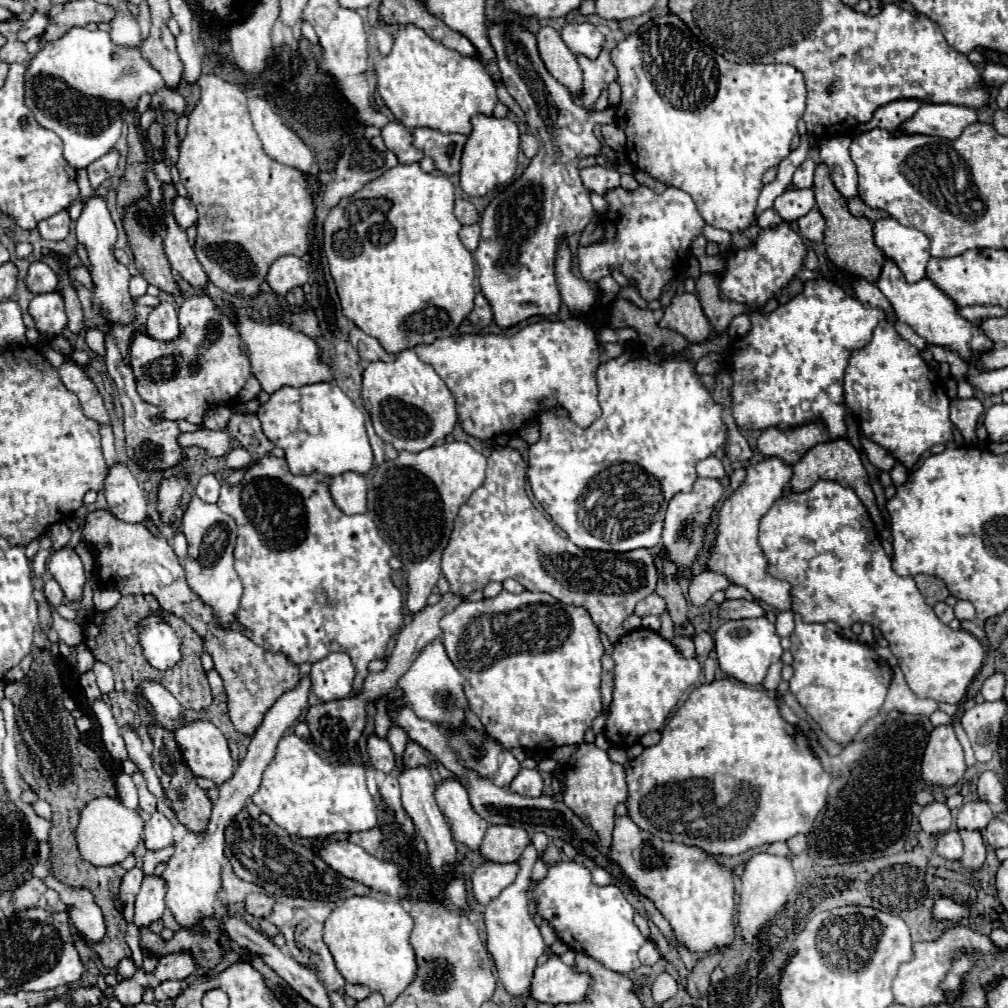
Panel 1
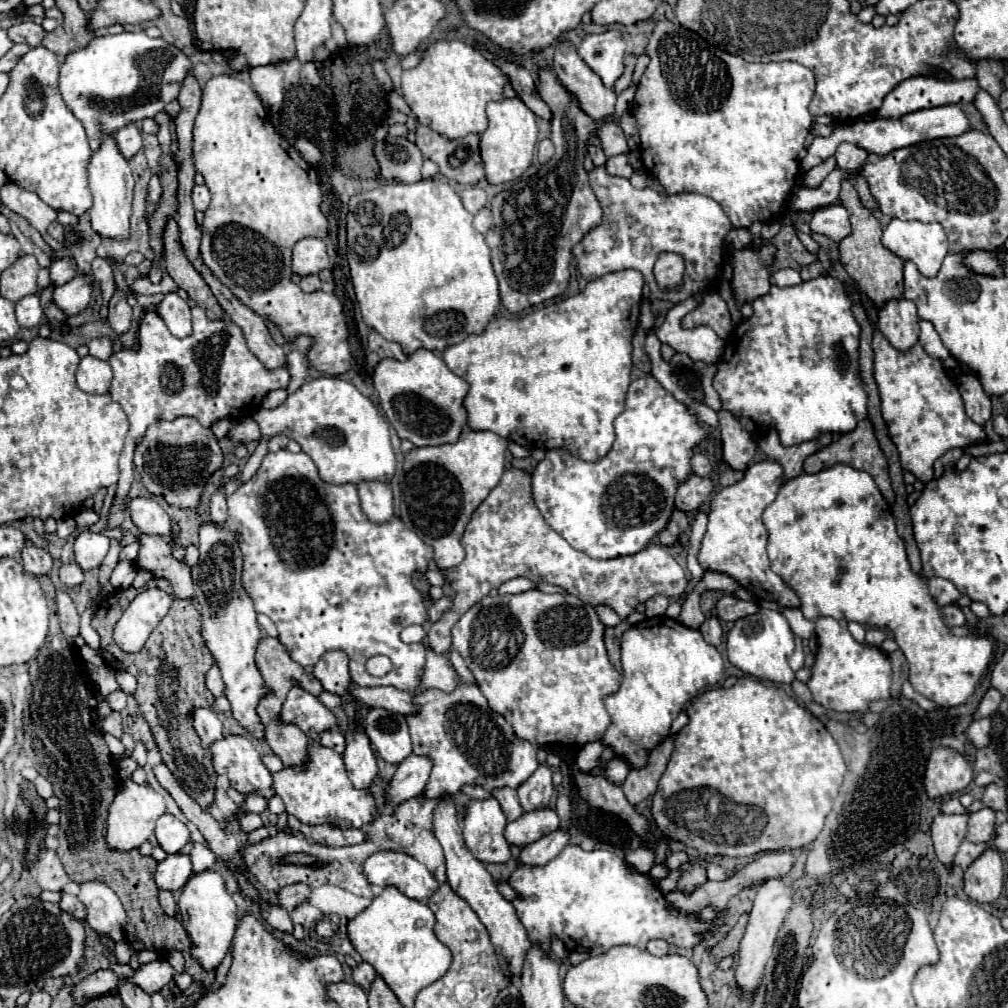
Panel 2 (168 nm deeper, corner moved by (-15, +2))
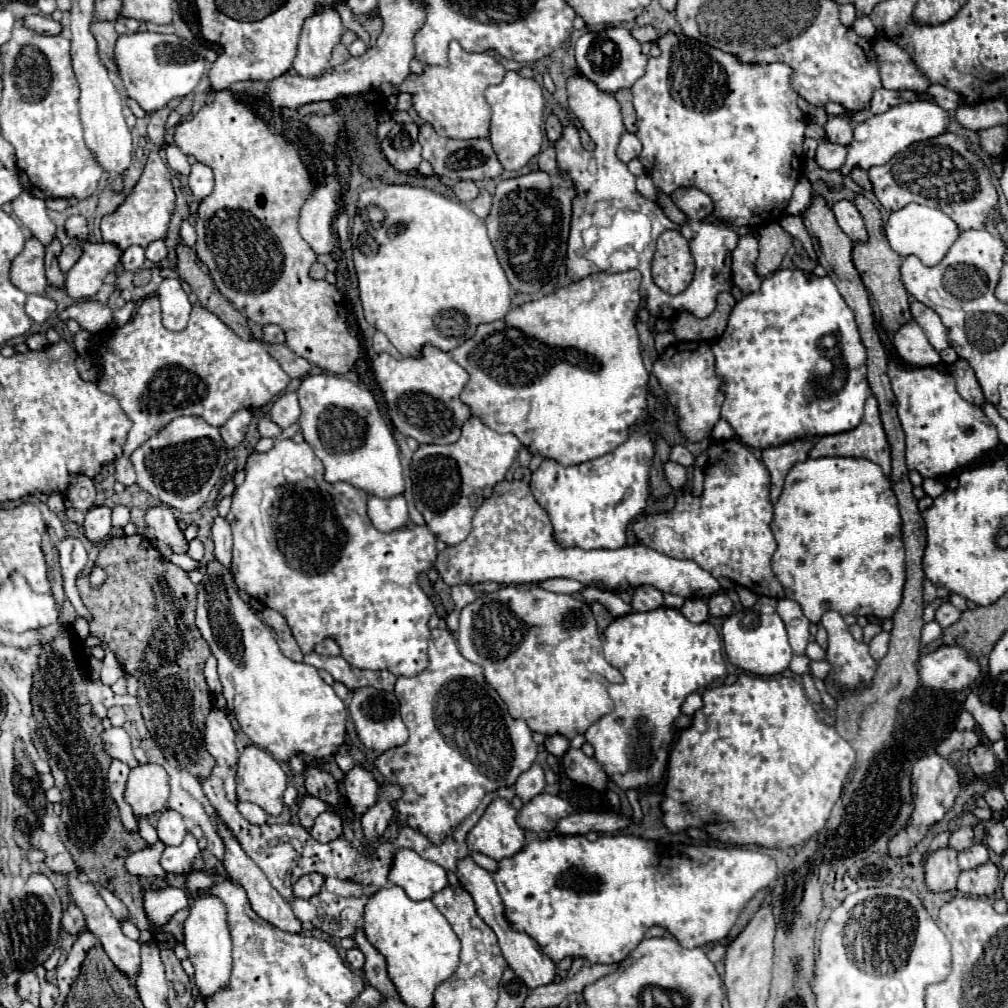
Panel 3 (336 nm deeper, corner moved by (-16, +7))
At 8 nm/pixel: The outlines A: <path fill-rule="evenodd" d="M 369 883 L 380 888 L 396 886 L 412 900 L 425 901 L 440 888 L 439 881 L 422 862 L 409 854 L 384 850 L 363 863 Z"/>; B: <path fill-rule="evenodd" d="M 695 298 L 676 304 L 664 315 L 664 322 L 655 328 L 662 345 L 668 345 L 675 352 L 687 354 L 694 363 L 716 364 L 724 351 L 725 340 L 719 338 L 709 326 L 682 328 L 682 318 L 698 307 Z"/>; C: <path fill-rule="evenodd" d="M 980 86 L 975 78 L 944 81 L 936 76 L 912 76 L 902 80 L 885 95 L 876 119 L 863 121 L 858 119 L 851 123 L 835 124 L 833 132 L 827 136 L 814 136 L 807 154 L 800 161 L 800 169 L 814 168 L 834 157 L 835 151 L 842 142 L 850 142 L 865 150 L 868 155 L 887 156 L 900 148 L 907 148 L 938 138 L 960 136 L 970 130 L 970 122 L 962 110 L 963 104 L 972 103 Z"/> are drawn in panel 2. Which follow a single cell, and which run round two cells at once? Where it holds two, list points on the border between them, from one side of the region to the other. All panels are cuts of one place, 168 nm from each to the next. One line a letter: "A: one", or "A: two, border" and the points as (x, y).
A: one
B: one
C: two, border (961, 105), (945, 103), (924, 107), (903, 113), (896, 118), (877, 116)

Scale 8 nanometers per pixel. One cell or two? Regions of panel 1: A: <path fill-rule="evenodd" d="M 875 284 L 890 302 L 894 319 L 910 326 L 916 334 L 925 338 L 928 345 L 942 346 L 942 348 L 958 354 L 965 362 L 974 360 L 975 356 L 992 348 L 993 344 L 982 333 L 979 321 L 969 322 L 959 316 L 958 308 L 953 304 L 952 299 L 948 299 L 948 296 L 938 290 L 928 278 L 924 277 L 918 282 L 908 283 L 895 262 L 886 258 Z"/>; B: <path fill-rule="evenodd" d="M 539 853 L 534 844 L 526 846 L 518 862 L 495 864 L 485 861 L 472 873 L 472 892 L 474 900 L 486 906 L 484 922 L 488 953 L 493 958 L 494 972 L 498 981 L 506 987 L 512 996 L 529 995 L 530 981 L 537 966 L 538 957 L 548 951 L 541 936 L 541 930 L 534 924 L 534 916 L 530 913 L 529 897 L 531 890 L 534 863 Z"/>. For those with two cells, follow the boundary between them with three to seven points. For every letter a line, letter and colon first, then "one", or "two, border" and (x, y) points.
A: one
B: two, border (518, 862), (515, 877), (485, 905)

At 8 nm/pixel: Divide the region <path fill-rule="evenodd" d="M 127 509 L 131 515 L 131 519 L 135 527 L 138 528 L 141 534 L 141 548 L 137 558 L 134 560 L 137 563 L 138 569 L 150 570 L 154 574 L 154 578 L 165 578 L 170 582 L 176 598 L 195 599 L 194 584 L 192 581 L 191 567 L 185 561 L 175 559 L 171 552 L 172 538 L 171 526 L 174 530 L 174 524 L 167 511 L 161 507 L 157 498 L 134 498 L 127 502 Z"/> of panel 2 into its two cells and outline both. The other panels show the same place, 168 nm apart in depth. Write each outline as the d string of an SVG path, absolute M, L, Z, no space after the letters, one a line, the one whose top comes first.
M134 498L127 502L127 509L140 534L173 538L174 532L171 533L171 526L174 530L173 521L157 498Z
M141 534L139 539L141 548L134 560L138 569L150 570L154 578L167 579L176 598L195 599L191 567L173 556L172 538Z

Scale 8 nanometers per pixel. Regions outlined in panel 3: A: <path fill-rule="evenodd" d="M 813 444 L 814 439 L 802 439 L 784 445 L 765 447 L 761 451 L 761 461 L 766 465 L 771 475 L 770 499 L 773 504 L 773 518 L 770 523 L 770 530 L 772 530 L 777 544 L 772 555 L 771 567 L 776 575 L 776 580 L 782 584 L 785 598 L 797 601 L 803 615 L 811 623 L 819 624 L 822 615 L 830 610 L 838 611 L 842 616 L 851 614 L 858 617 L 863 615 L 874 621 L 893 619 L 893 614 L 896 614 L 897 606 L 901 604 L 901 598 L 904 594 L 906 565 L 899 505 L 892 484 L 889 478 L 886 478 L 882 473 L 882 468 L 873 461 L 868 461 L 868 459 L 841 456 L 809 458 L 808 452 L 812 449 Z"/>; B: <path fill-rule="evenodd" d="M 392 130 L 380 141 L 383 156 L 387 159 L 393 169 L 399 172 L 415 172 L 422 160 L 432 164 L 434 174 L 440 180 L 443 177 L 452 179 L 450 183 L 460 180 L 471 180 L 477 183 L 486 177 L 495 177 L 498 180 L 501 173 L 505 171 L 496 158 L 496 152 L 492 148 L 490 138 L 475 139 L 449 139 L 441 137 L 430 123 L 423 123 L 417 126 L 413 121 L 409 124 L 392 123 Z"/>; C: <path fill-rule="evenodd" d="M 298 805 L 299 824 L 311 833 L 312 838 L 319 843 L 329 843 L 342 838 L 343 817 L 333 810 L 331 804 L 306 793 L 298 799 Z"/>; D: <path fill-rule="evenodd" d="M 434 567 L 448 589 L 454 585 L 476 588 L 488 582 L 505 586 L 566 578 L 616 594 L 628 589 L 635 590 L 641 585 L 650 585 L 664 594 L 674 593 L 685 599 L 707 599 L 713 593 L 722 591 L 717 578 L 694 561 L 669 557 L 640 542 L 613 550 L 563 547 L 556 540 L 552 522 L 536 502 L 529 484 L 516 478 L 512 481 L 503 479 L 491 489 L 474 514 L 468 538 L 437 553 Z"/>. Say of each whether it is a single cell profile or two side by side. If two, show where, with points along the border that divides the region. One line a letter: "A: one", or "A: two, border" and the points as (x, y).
A: two, border (809, 458), (797, 462), (787, 472), (780, 494), (773, 504)
B: two, border (419, 126), (417, 138), (420, 146), (420, 156), (423, 159)
C: two, border (332, 810), (322, 812), (313, 821), (308, 830)
D: one

